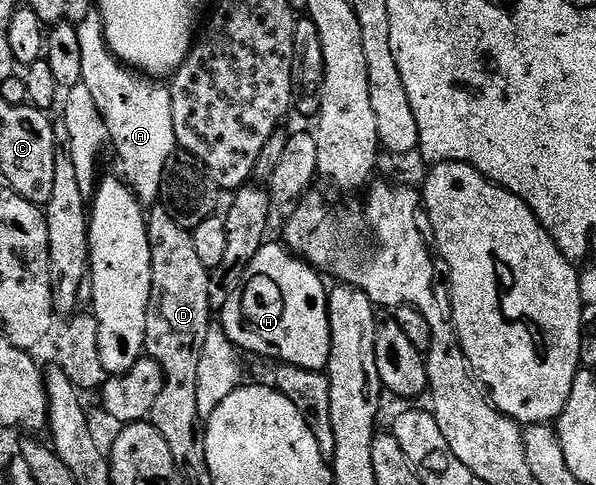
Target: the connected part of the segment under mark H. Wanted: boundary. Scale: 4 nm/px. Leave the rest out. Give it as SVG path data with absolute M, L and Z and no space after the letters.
M265 244L259 250L259 254L252 260L251 266L247 269L245 281L242 283L241 290L232 296L227 302L227 306L220 311L220 325L224 328L224 332L228 336L228 340L232 340L239 351L250 354L259 354L262 358L279 358L279 363L288 366L299 366L305 370L325 371L328 360L330 359L330 321L328 320L328 308L326 300L328 297L328 286L325 286L323 275L319 273L315 267L301 257L295 256L285 245L271 246Z

